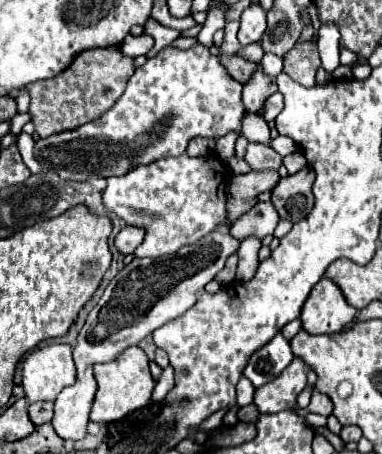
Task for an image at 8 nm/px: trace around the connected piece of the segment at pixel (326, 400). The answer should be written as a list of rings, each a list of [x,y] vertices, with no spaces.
[[[314,391],[314,393],[312,393],[312,401],[310,401],[310,405],[306,407],[306,415],[308,415],[308,413],[318,413],[318,415],[324,415],[324,417],[332,415],[332,401],[330,401],[330,397]]]

